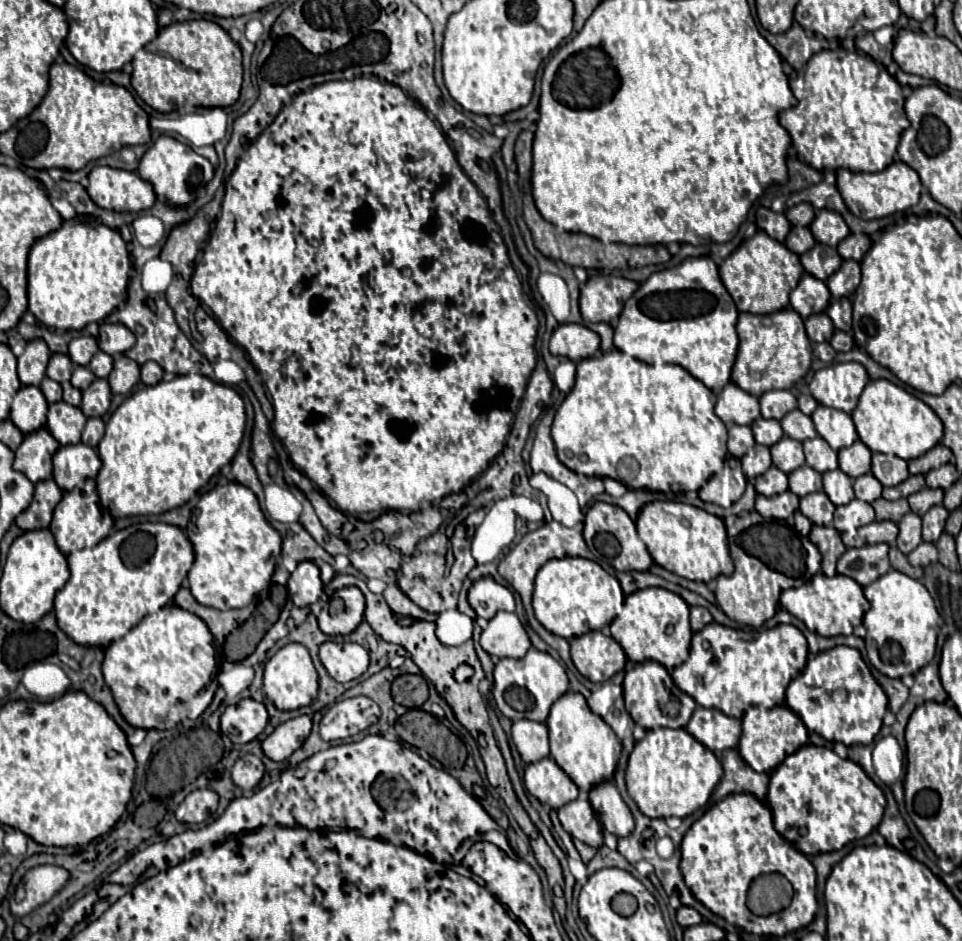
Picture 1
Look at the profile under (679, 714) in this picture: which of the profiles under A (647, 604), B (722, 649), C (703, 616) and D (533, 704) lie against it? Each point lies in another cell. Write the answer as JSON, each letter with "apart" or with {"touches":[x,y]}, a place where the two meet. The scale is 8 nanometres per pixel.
{"A":{"touches":[656,662]},"B":{"touches":[681,690]},"C":"apart","D":"apart"}

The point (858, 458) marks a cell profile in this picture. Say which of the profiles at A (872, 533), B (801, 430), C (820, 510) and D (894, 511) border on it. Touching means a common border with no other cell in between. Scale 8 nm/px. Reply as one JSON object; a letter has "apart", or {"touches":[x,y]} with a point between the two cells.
{"A":"apart","B":"apart","C":"apart","D":"apart"}

